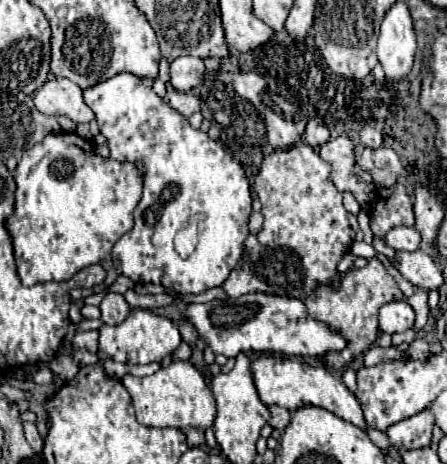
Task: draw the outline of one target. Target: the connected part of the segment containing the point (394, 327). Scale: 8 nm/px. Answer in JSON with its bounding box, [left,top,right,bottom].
[380,301,414,333]

